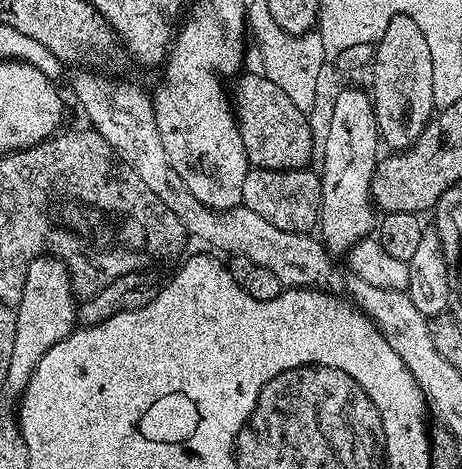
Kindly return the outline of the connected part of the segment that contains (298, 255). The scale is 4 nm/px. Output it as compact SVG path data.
M90 73L78 74L72 81L72 87L79 105L91 122L89 123L91 128L100 133L112 145L119 157L140 177L140 181L147 185L148 189L152 190L152 193L159 197L160 201L164 202L164 205L172 213L175 213L191 238L196 237L228 252L228 255L231 256L243 255L248 261L252 261L254 266L263 267L269 269L271 273L276 273L276 277L280 277L283 288L286 289L296 287L322 289L327 286L325 283L333 281L334 271L330 268L331 256L325 246L315 236L314 240L310 233L276 229L276 225L264 221L264 217L260 217L260 213L252 213L252 209L241 205L234 207L232 211L216 212L197 201L168 161L168 155L164 152L164 143L160 139L159 129L156 126L153 100L148 93L146 95L140 88L128 83L112 81Z

